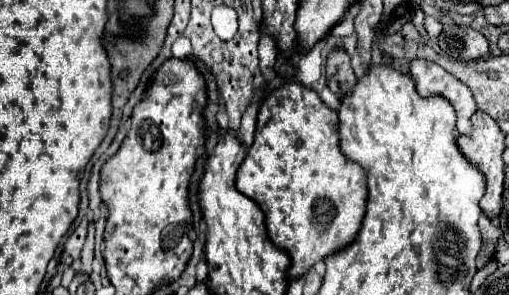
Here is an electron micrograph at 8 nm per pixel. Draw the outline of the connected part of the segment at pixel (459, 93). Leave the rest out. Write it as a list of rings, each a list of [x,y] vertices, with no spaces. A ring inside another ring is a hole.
[[[414,59],[410,63],[410,73],[412,73],[412,77],[416,81],[416,89],[422,97],[442,95],[454,105],[456,115],[458,115],[458,123],[456,123],[458,133],[472,131],[470,117],[476,111],[476,101],[472,97],[472,91],[464,83],[460,83],[444,67],[436,65],[434,61],[426,61],[426,59]],[[418,79],[420,79],[420,87],[418,87]]]

